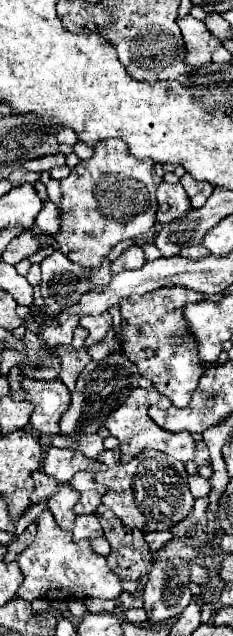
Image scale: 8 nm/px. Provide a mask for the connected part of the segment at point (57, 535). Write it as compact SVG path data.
M44 510L40 518L36 518L36 524L38 524L38 532L32 544L16 558L24 574L24 582L18 588L18 598L28 600L28 602L36 598L66 602L66 600L86 600L86 598L116 600L122 594L120 580L108 568L106 558L98 556L92 550L90 540L74 542L72 534L62 530L56 524L50 510Z

